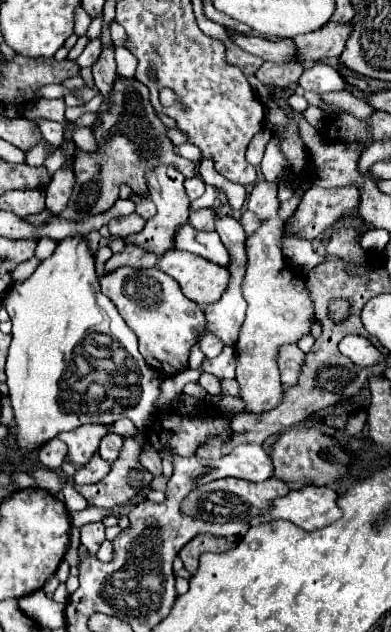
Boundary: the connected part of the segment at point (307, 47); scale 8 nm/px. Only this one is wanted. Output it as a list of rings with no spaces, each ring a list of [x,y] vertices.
[[[326,23],[322,29],[316,29],[308,35],[296,35],[292,39],[296,47],[294,61],[306,63],[306,61],[320,61],[326,57],[340,57],[350,31],[352,31],[350,23],[348,25]]]

